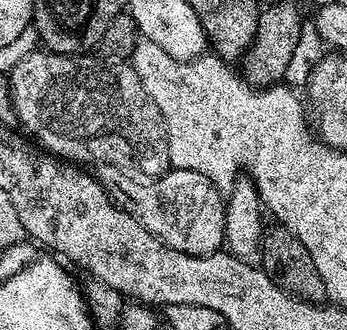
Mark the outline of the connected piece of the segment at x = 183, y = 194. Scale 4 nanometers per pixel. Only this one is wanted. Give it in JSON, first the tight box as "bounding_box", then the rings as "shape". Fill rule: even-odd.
{"bounding_box":[98,165,225,254],"shape":[[[101,165],[98,181],[120,209],[130,212],[156,238],[187,254],[215,254],[225,245],[225,199],[209,178],[193,170],[172,168],[160,177],[141,180],[119,166]]]}

